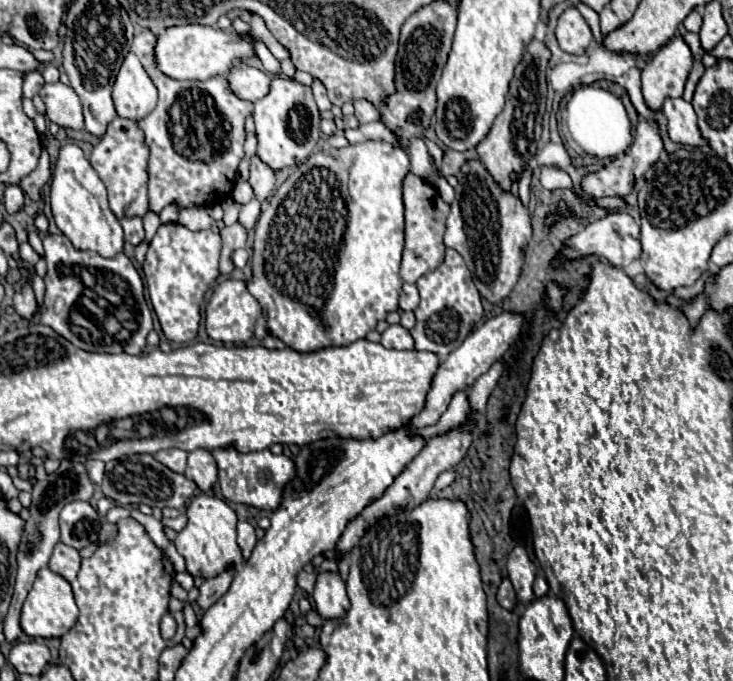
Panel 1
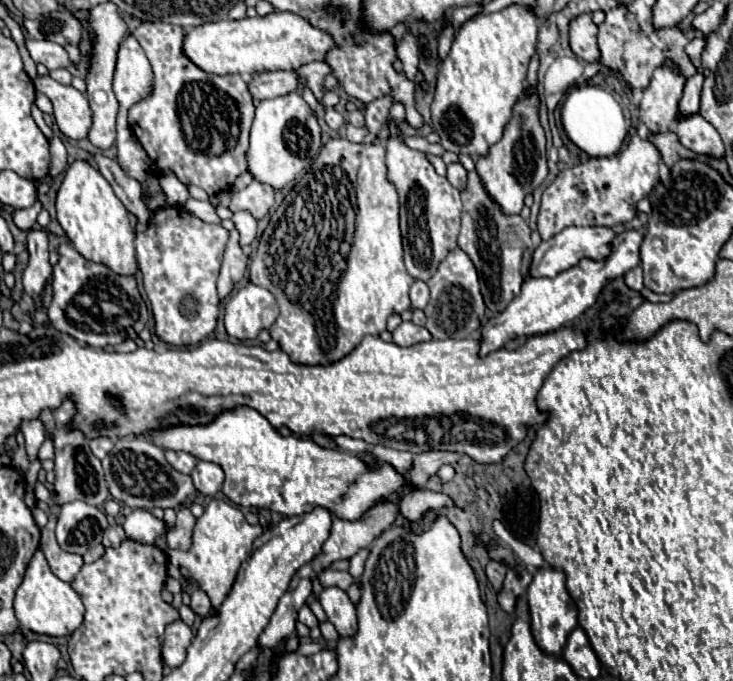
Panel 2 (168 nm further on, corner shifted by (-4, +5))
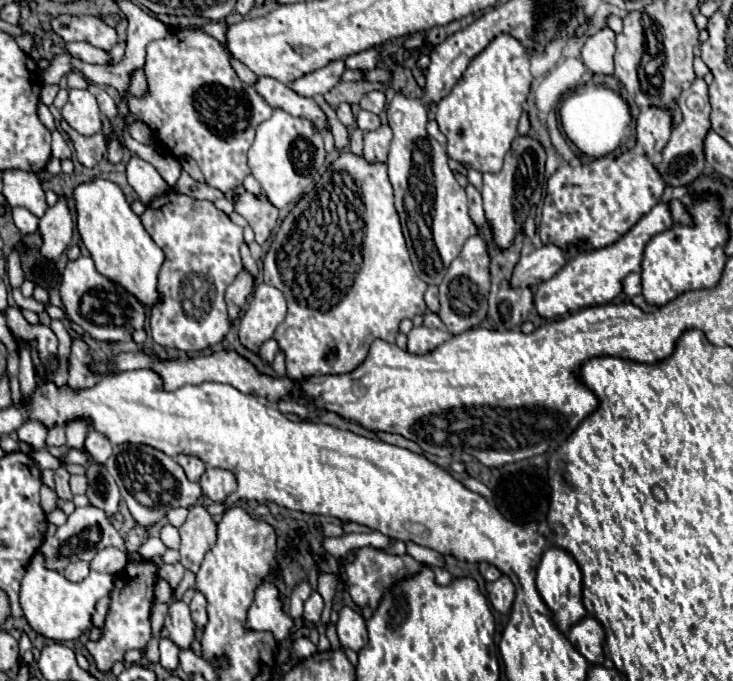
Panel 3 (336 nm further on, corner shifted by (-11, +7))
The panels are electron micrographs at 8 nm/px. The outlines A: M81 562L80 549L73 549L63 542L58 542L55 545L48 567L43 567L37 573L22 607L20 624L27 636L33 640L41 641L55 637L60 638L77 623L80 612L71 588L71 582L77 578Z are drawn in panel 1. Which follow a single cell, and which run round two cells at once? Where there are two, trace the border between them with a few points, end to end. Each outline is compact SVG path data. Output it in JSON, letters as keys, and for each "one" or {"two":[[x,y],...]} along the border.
{"A":{"two":[[47,567],[59,573],[70,583]]}}

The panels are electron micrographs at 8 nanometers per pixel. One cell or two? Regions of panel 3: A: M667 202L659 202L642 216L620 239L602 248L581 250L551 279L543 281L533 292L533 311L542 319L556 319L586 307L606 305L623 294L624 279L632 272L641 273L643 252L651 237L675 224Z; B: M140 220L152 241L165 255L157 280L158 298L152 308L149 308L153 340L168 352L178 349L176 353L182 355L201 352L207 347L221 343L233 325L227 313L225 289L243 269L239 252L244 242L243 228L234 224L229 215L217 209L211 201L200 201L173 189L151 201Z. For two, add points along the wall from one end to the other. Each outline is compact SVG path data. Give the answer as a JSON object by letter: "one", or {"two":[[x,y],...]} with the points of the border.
{"A":"one","B":"one"}

